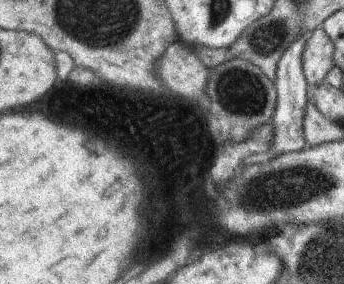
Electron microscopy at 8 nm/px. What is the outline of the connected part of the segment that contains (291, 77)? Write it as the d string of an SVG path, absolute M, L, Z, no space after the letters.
M309 34L303 35L293 42L289 50L284 53L279 62L278 74L275 78L277 88L277 107L272 117L274 127L274 138L272 141L272 152L276 156L296 151L304 151L305 137L304 119L306 109L310 102L309 84L304 72L303 52L309 38Z

